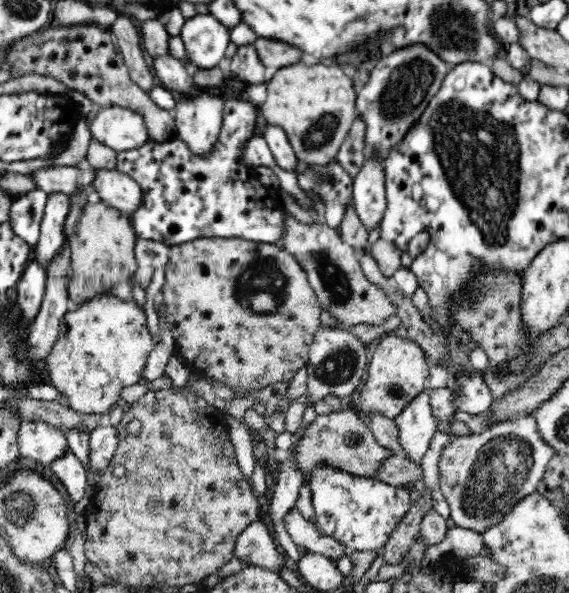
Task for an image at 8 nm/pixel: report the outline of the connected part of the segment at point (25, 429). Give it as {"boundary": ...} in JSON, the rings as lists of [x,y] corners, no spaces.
{"boundary":[[[23,420],[17,442],[25,463],[51,464],[70,451],[66,435],[43,421]]]}

